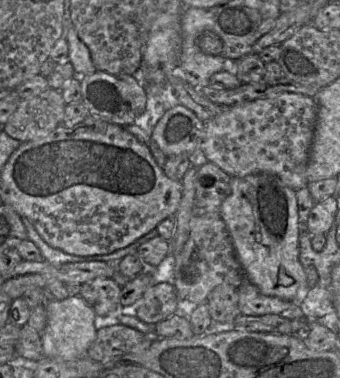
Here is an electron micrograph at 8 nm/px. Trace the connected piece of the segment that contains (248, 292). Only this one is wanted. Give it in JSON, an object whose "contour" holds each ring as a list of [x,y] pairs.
{"contour":[[[245,280],[236,291],[240,313],[246,316],[280,315],[284,310],[294,305],[292,301],[262,294],[248,280]]]}

